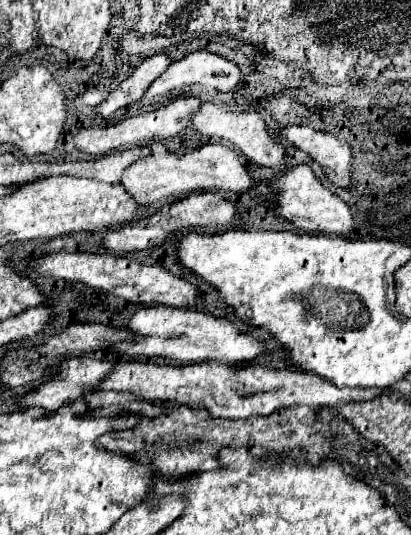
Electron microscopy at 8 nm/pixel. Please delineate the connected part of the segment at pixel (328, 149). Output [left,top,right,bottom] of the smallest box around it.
[284,126,354,188]

